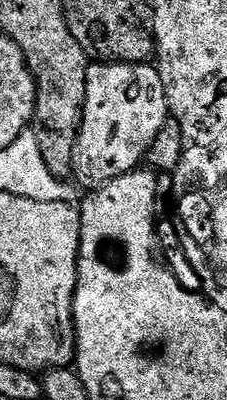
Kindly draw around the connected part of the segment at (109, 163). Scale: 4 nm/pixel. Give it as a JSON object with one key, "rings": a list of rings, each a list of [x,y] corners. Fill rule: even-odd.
{"rings":[[[89,63],[84,117],[72,159],[75,179],[91,186],[103,186],[122,174],[137,171],[148,155],[150,142],[158,138],[158,130],[169,119],[162,78],[151,63]]]}

